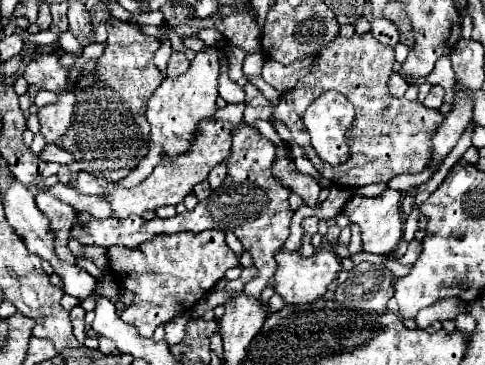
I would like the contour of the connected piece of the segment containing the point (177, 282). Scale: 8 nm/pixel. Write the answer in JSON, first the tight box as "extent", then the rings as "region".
{"extent":[110,230,238,338],"region":[[[206,230],[202,234],[158,234],[150,242],[142,242],[138,250],[110,248],[110,270],[116,282],[134,292],[134,304],[127,307],[121,319],[138,330],[140,336],[152,338],[160,324],[166,324],[178,314],[188,312],[198,300],[202,300],[212,286],[224,278],[224,272],[238,266],[236,254],[228,248],[224,232]]]}

